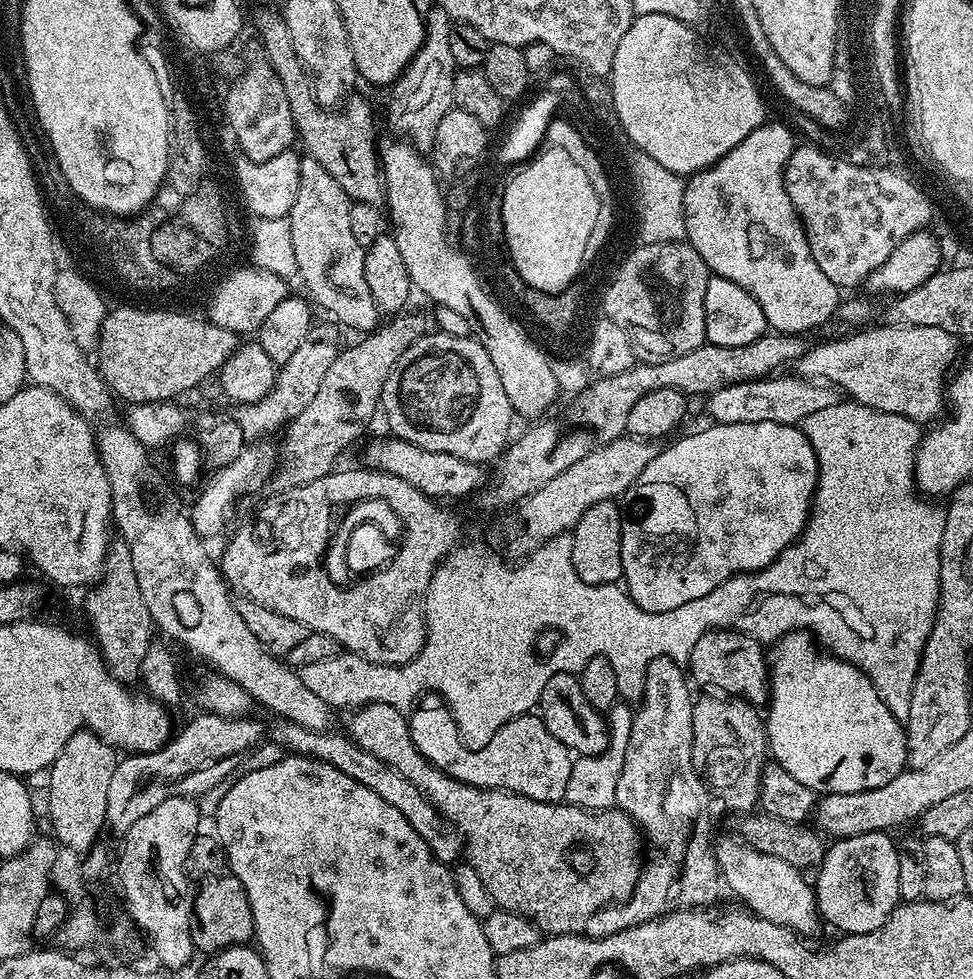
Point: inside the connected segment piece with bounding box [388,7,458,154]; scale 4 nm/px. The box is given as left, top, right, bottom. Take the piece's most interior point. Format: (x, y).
(424, 93)

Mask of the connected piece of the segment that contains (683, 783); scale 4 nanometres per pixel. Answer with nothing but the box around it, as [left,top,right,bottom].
[583,656,722,938]

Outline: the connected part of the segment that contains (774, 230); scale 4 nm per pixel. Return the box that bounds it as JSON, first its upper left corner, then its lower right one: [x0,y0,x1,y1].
[684,122,842,334]

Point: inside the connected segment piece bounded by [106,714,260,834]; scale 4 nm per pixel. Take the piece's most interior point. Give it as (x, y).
(198, 759)

